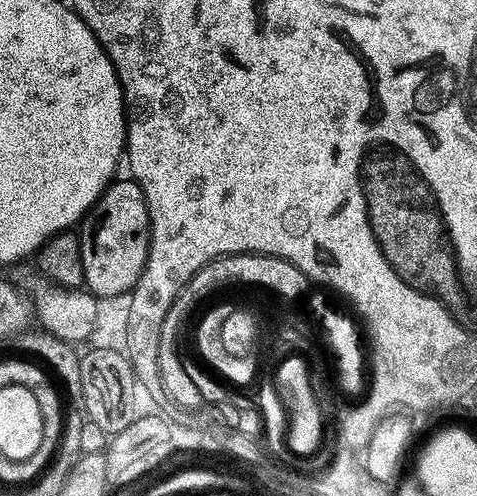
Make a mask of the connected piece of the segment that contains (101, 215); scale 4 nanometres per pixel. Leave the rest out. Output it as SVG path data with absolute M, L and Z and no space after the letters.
M121 180L110 181L109 186L101 193L101 197L89 208L89 212L79 222L83 285L98 299L121 296L124 298L132 293L137 281L143 275L145 264L149 258L149 208L147 207L147 199L137 181Z

